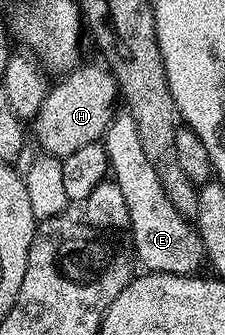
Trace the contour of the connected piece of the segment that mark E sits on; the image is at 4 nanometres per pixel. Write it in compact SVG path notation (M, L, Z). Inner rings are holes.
M117 113L105 131L103 142L109 155L112 182L119 185L127 201L136 262L140 266L142 263L146 272L198 274L202 270L201 263L203 265L206 262L204 241L196 226L181 215L179 209L175 209L171 197L167 197L159 173L155 173L155 165L151 165L151 161L147 161L147 153L143 153L143 141L139 139L135 117L128 113Z

